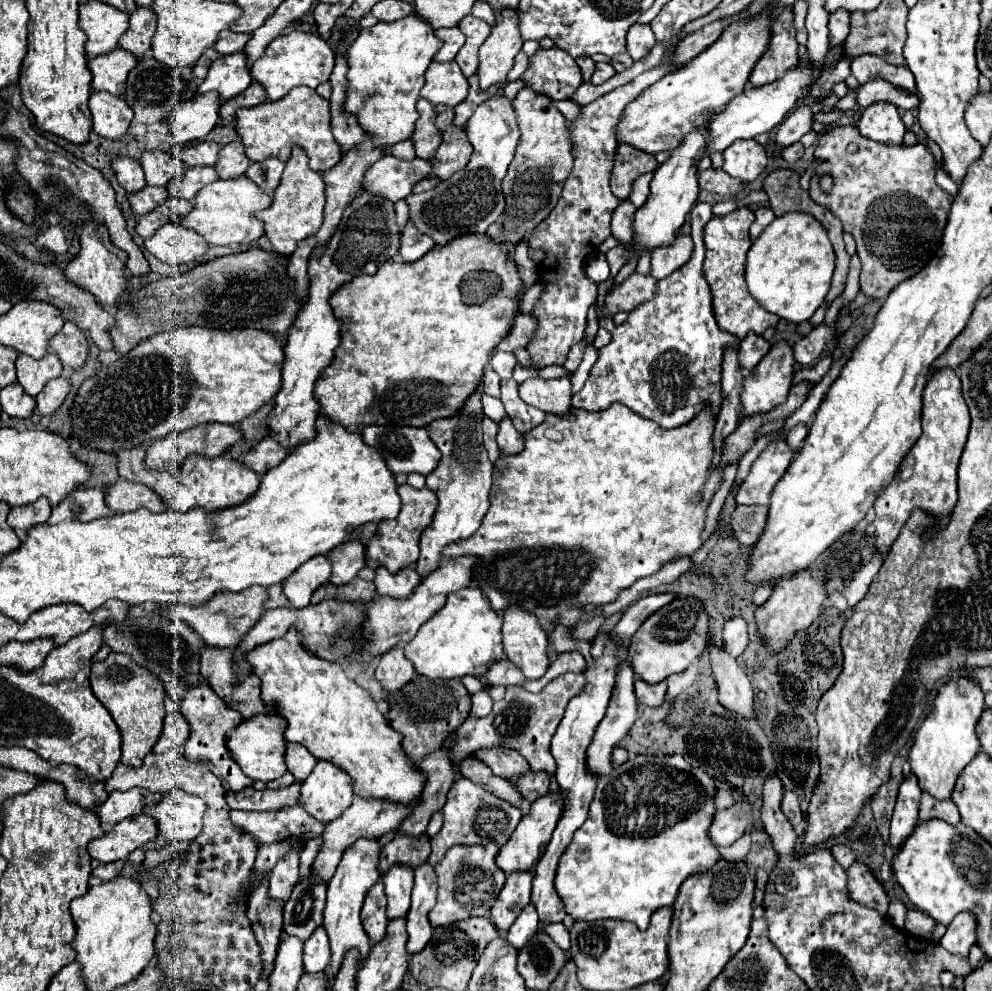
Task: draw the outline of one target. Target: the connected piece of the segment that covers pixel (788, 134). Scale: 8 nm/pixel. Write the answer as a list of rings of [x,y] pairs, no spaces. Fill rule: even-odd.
[[[810,99],[802,101],[802,105],[796,111],[792,111],[788,115],[788,119],[782,121],[782,125],[780,125],[778,133],[776,133],[776,143],[780,147],[788,147],[788,145],[800,141],[800,137],[812,129],[814,113],[812,113],[810,103],[812,103]]]

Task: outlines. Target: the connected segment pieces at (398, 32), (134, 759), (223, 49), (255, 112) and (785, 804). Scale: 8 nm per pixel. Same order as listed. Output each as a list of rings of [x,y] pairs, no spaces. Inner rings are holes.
[[[412,13],[412,15],[406,15],[392,23],[380,21],[370,29],[362,29],[358,33],[356,41],[352,43],[352,47],[348,51],[350,71],[348,71],[348,97],[346,97],[344,109],[358,117],[358,123],[362,125],[364,131],[378,135],[378,137],[374,137],[376,145],[390,147],[412,135],[414,123],[418,119],[416,101],[420,99],[418,93],[424,85],[424,73],[426,73],[428,65],[434,61],[436,51],[442,47],[442,39],[438,39],[434,33],[436,31],[428,25],[426,19],[422,19],[418,13]]]
[[[110,653],[104,661],[92,665],[90,687],[98,701],[110,711],[122,733],[122,763],[140,767],[142,759],[148,751],[152,751],[162,733],[162,723],[166,717],[164,685],[148,669],[136,665],[128,655]]]
[[[226,29],[224,33],[220,33],[220,41],[216,41],[214,47],[222,55],[232,55],[232,53],[242,51],[248,41],[250,41],[250,35],[246,35],[246,33],[234,33],[234,31]]]
[[[296,87],[280,101],[266,101],[258,107],[242,109],[236,117],[236,125],[250,161],[264,161],[270,157],[288,161],[290,149],[300,145],[310,157],[310,167],[318,173],[324,173],[342,157],[340,145],[336,143],[330,127],[330,101],[308,87]]]
[[[786,791],[786,793],[784,793],[784,799],[782,799],[782,811],[784,811],[784,815],[788,817],[788,821],[790,821],[794,827],[800,825],[802,819],[804,819],[804,813],[802,813],[800,801],[798,801],[798,795],[792,793],[792,791]]]

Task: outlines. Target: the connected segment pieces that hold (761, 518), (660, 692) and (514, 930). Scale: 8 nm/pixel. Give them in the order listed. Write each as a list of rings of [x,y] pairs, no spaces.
[[[738,505],[732,513],[732,531],[742,545],[754,547],[768,521],[766,505]]]
[[[640,679],[634,681],[634,689],[636,689],[636,697],[638,697],[638,703],[642,705],[648,705],[648,707],[658,707],[664,703],[664,693],[666,693],[666,683],[656,683],[656,685],[650,685],[650,683],[644,683]]]
[[[528,903],[522,913],[516,917],[516,921],[512,923],[506,939],[516,947],[522,949],[526,945],[526,941],[532,937],[532,933],[536,933],[538,929],[538,913],[536,907],[532,903]]]

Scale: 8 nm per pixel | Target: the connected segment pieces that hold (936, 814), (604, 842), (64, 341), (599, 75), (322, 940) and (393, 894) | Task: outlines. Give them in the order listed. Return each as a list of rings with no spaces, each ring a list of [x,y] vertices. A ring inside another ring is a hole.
[[[922,793],[920,821],[928,821],[928,819],[942,819],[950,825],[958,825],[960,813],[958,813],[954,801],[936,801],[934,797],[928,797],[928,793]]]
[[[634,755],[608,777],[600,777],[586,823],[574,833],[570,847],[560,857],[556,891],[564,901],[566,913],[584,921],[624,919],[644,931],[656,909],[674,905],[678,889],[688,877],[714,867],[720,859],[718,847],[732,845],[752,827],[754,805],[750,801],[734,803],[716,813],[714,797],[714,779],[698,767],[690,767],[682,755]]]
[[[64,323],[62,331],[52,337],[50,349],[60,357],[62,365],[72,367],[72,369],[82,369],[88,361],[88,339],[86,335],[72,323]]]
[[[596,63],[596,71],[594,71],[594,75],[592,75],[590,81],[592,81],[594,85],[600,85],[600,83],[608,81],[614,73],[616,73],[616,71],[614,71],[614,67],[612,67],[610,63]]]
[[[318,927],[310,939],[304,941],[304,971],[306,973],[318,973],[324,971],[330,963],[330,941],[324,927]]]
[[[392,865],[382,875],[382,883],[386,887],[386,897],[388,897],[388,919],[396,917],[406,917],[410,909],[410,891],[412,891],[412,869],[408,865]]]

